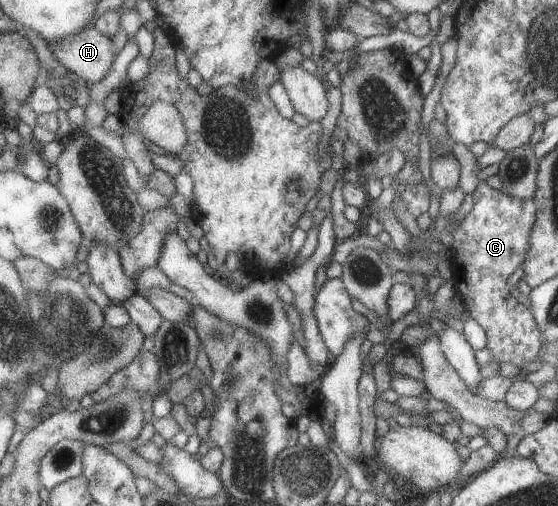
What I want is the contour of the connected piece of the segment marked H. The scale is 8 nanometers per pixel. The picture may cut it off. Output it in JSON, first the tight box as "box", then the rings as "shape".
{"box":[47,27,115,84],"shape":[[[93,27],[68,35],[66,39],[60,39],[60,43],[47,45],[63,71],[89,84],[104,79],[115,58],[112,39]]]}

